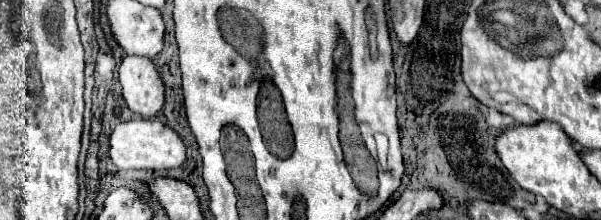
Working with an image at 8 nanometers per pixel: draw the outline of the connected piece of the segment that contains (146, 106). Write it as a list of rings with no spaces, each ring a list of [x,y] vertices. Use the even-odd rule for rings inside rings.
[[[126,56],[118,72],[128,108],[144,118],[156,116],[164,106],[164,82],[154,62],[142,56]]]

